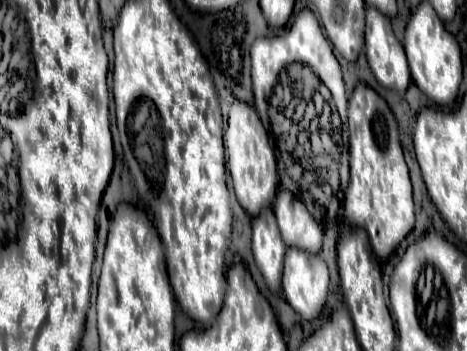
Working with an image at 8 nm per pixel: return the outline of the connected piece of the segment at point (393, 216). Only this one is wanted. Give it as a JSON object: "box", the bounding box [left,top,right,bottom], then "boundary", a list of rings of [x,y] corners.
{"box":[345,83,413,259],"boundary":[[[359,83],[349,99],[349,167],[351,181],[345,193],[345,219],[365,227],[371,247],[379,259],[385,259],[413,229],[413,191],[409,169],[403,157],[399,123],[381,95],[369,85]]]}

